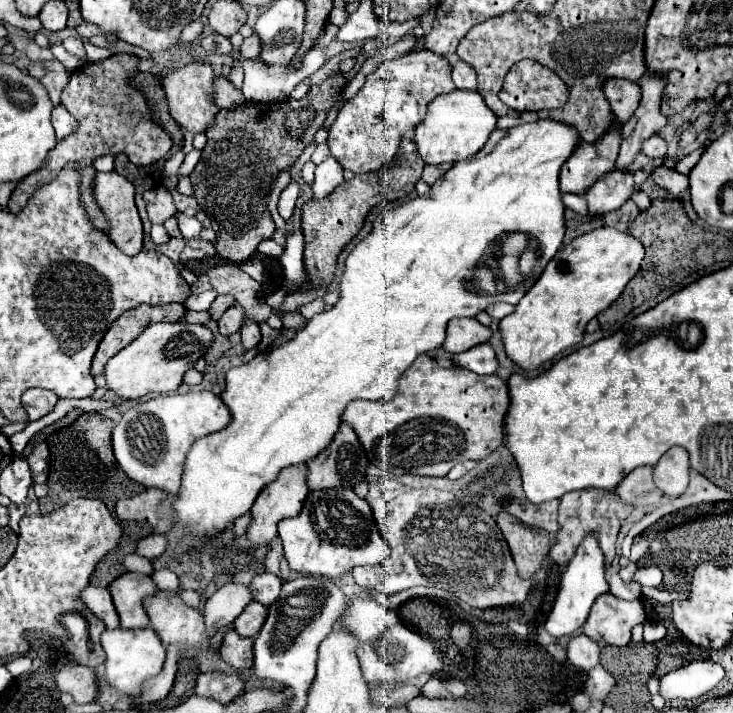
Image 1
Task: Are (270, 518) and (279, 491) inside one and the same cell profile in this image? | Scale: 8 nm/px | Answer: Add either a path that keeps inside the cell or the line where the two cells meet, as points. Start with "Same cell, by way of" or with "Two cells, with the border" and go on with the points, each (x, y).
Same cell, by way of (276, 511)

